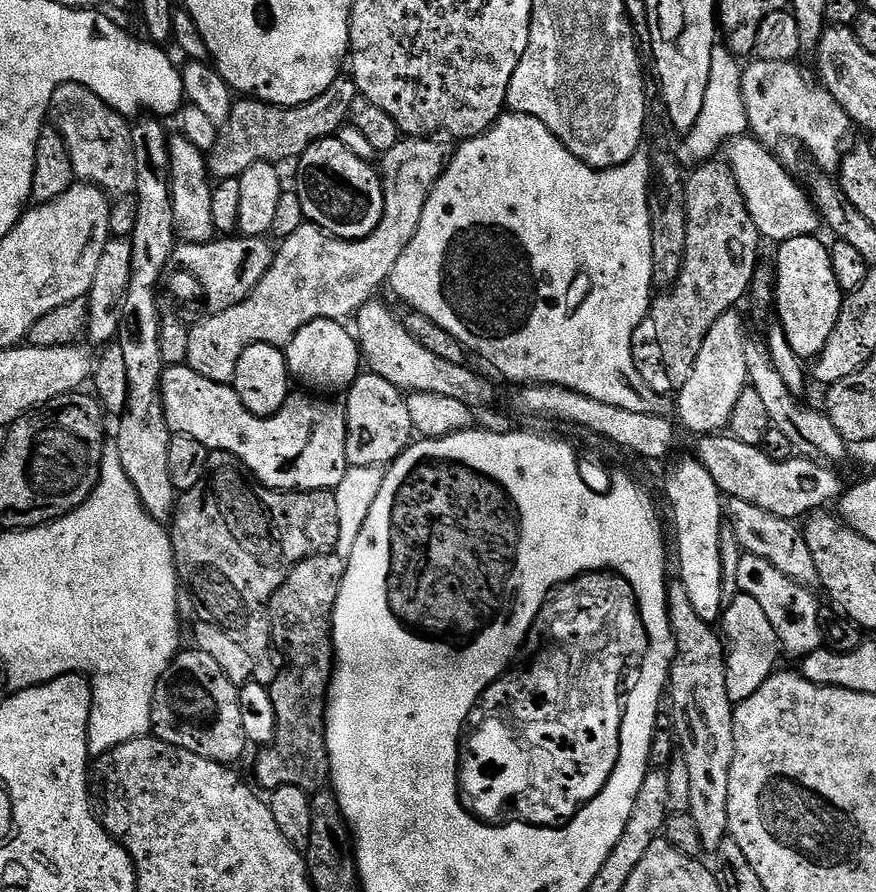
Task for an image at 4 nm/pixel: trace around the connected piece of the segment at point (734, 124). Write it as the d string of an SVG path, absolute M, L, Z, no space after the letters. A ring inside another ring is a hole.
M717 46L714 50L714 54L712 55L712 69L710 70L710 86L706 86L706 103L702 105L702 114L698 118L698 122L694 126L694 130L692 132L687 133L686 139L688 140L684 144L684 148L686 151L689 152L690 155L696 159L696 162L704 162L707 161L709 158L715 157L717 155L716 151L723 149L725 145L727 145L728 141L736 139L738 136L743 136L745 133L749 131L748 126L748 119L746 118L746 106L744 105L744 99L742 98L742 82L738 78L738 68L736 72L736 64L738 64L737 57L731 55L724 46Z

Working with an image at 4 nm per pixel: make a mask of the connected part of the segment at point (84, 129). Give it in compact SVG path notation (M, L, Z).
M63 84L54 90L52 106L50 109L54 127L61 138L66 142L72 169L76 180L92 184L95 188L107 192L109 197L117 198L135 193L136 191L136 167L134 166L134 142L132 141L132 129L129 121L118 115L98 94L92 92L86 84Z

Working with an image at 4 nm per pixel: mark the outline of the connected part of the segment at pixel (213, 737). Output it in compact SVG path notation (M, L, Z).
M199 650L181 651L171 666L162 674L158 686L154 690L152 703L152 732L160 740L170 742L182 750L190 750L190 754L202 754L202 758L210 758L219 764L235 765L235 760L249 747L244 736L242 715L239 709L239 692L237 685L222 674L222 666L210 658L210 654Z

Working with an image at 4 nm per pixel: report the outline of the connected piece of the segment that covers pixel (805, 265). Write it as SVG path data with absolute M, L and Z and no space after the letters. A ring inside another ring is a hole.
M819 235L799 236L783 241L779 245L780 253L776 256L774 267L774 312L777 312L778 323L784 328L786 338L794 350L794 354L801 358L815 358L830 342L830 334L834 334L834 326L840 317L844 305L845 293L838 286L838 278L834 278L834 266L829 245L820 241Z

